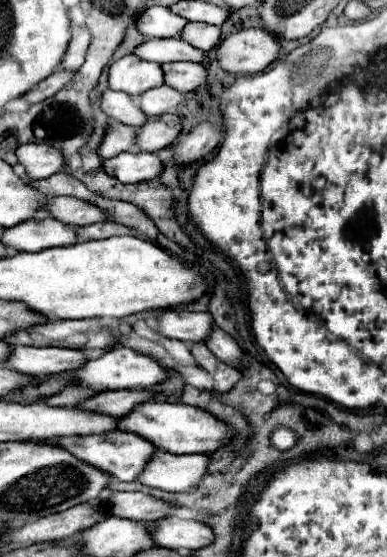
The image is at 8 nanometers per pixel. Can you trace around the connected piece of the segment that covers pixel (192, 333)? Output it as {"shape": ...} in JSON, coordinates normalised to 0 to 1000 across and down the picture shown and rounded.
{"shape":[[[419,557],[408,567],[408,596],[429,607],[455,607],[486,618],[532,614],[553,592],[553,571],[543,560],[481,560],[481,557]]]}

